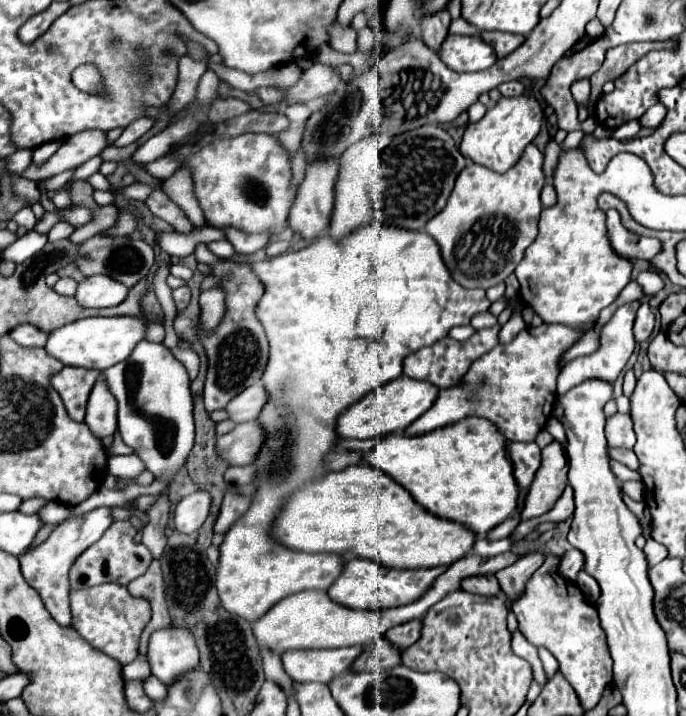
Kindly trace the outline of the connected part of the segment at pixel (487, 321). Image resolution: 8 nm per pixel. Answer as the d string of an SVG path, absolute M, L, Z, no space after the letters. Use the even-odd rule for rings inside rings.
M483 312L483 314L477 314L473 316L471 320L471 326L475 330L481 330L481 328L489 328L489 326L495 326L497 324L497 318L491 314L491 312Z

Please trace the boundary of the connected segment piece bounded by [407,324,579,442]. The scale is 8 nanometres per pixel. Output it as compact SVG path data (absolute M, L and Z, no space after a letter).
M541 324L537 328L527 326L513 342L497 344L491 352L477 358L465 374L461 386L439 390L431 412L425 412L419 420L415 420L415 424L407 428L407 434L425 434L447 426L449 422L455 424L463 418L477 416L491 420L507 440L535 442L553 412L557 396L555 382L559 374L557 360L577 338L579 332L557 324Z

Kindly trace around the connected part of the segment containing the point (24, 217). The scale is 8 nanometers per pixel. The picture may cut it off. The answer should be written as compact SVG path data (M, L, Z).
M29 206L21 208L19 212L15 212L15 214L13 214L13 220L15 220L21 228L25 228L27 232L29 232L29 230L33 230L33 228L35 228L35 224L37 224L37 220L35 220L35 216L33 216L33 212L31 212L31 208L29 208Z

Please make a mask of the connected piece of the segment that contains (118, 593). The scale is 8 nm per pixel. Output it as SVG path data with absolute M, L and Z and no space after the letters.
M103 584L95 588L81 588L71 590L71 626L85 638L91 646L101 650L103 654L115 658L121 666L135 660L139 654L139 638L143 628L151 618L151 608L145 598L135 598L129 594L127 586L121 584Z

